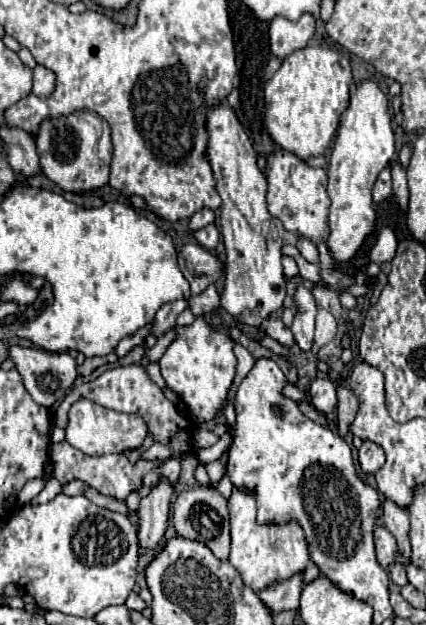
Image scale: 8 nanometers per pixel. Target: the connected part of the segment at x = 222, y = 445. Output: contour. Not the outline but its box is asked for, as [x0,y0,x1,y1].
[198,432,232,462]

